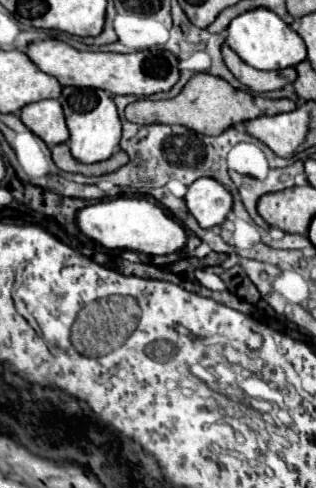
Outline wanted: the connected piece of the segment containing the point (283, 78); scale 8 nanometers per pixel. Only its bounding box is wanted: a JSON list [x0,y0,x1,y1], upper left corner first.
[223,44,297,92]

